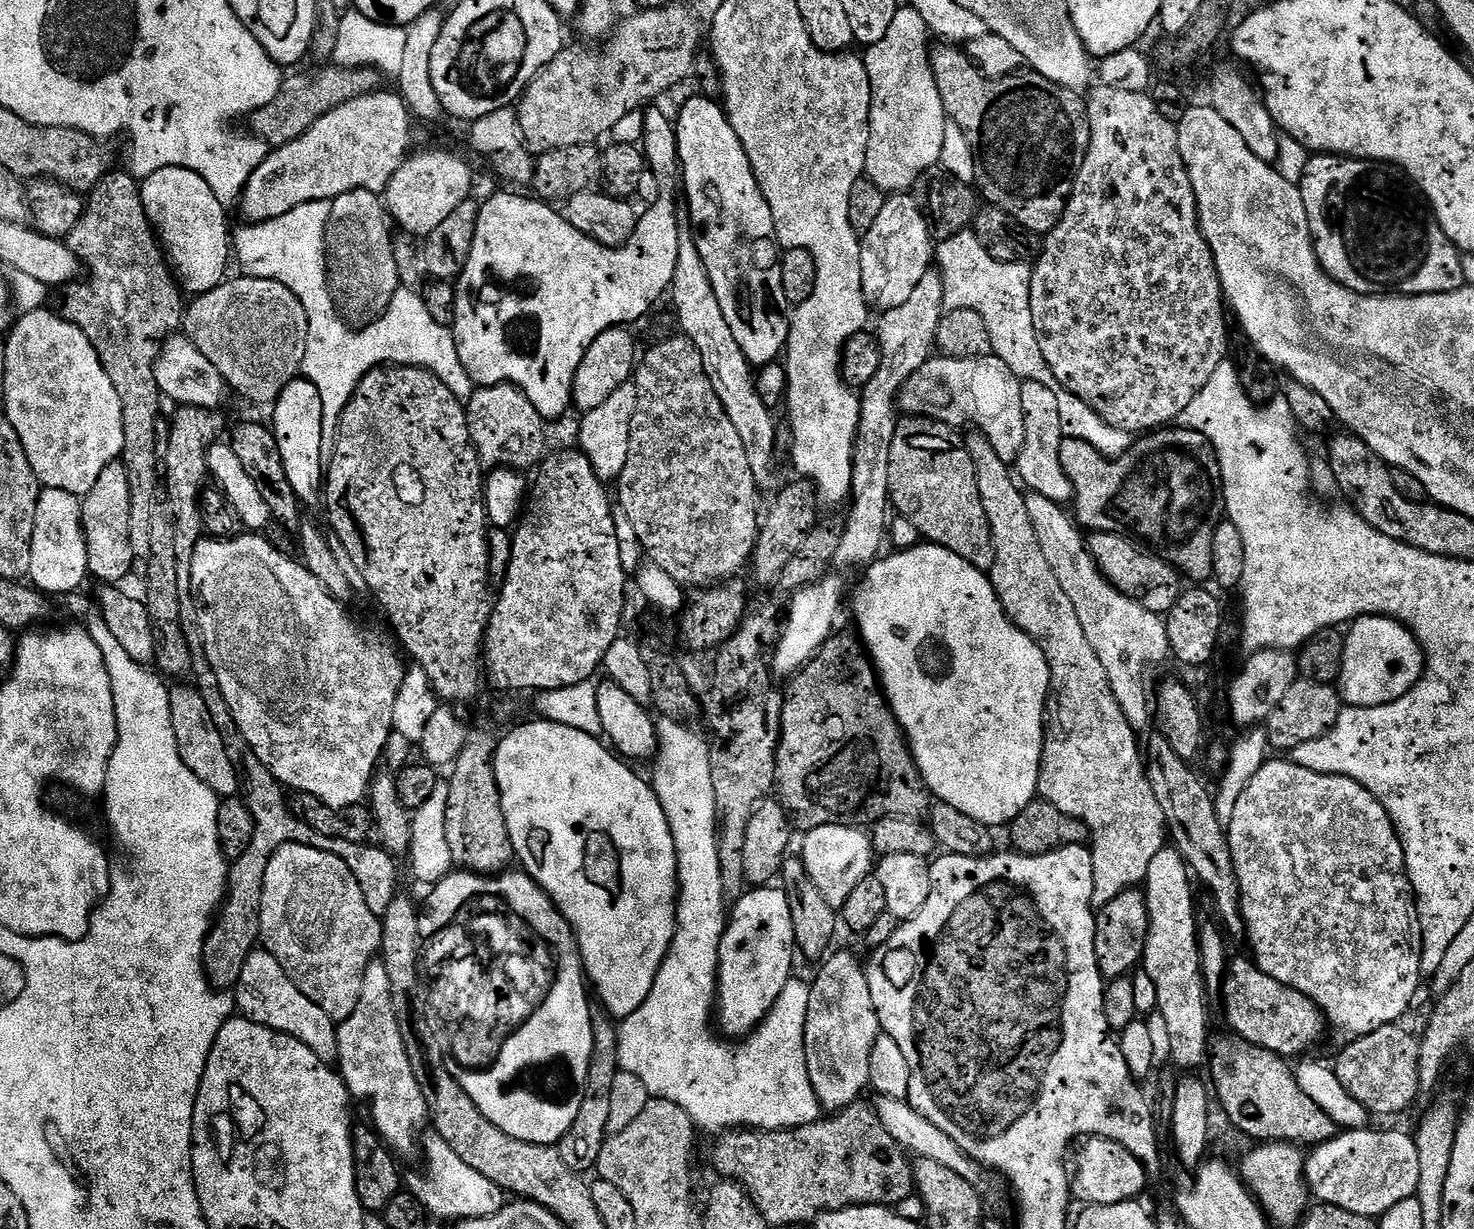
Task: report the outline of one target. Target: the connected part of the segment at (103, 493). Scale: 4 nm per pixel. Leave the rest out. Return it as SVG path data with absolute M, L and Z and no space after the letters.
M124 462L106 466L98 482L86 494L84 536L88 539L88 571L100 582L124 582L132 572L136 548L132 545L133 476Z

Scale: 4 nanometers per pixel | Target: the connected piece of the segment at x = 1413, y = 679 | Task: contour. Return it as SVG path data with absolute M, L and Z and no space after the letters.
M1360 616L1347 629L1344 642L1344 672L1338 681L1342 696L1354 708L1381 708L1409 695L1426 671L1426 648L1416 632L1391 616Z

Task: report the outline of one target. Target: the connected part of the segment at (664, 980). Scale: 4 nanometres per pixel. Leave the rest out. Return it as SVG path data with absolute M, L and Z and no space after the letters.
M661 719L658 724L659 760L660 769L656 772L654 787L668 816L676 839L676 852L680 858L676 936L672 939L668 957L660 967L660 973L646 1002L642 1002L642 1006L638 1006L634 1014L623 1017L619 1025L621 1069L642 1078L648 1084L648 1091L653 1097L669 1100L685 1108L700 1130L783 1130L812 1124L821 1119L822 1105L818 1084L814 1079L814 1068L810 1063L808 1015L812 1012L814 988L809 981L807 984L799 978L789 980L782 990L780 1000L768 1012L767 1019L739 1042L719 1040L712 1033L714 1005L718 1000L720 943L730 916L726 908L724 912L726 893L720 865L718 805L712 777L710 744L698 733L691 732L686 725Z

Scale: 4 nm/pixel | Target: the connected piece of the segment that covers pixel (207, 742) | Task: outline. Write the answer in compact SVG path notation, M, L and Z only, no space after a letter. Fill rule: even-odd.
M196 686L193 688L173 687L171 694L174 732L184 761L207 784L211 784L218 796L227 798L237 795L242 788L242 776L238 771L237 761L235 764L231 754L228 753L229 741L208 708L207 695Z

